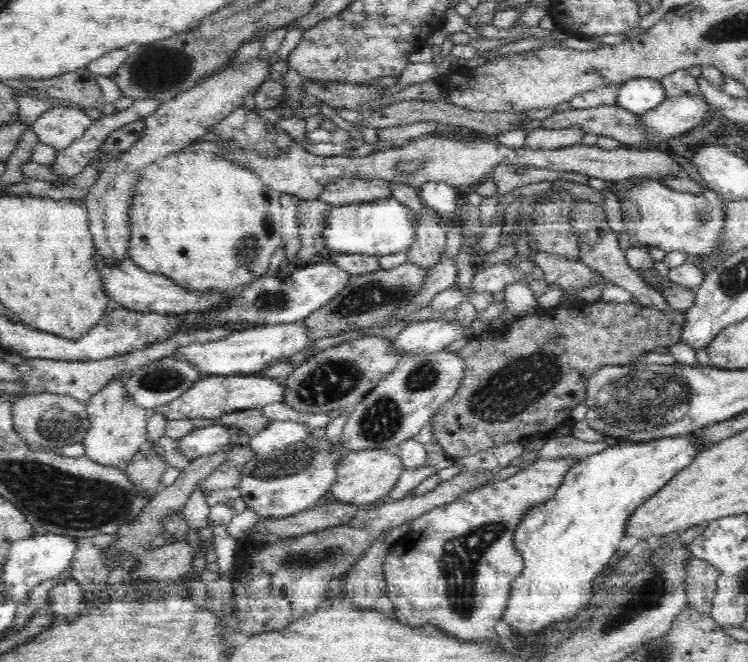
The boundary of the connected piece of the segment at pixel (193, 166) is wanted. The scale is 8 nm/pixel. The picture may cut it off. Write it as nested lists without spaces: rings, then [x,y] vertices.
[[[180,150],[178,154],[170,153],[168,156],[164,156],[164,158],[156,159],[137,174],[138,181],[134,185],[134,193],[130,199],[129,207],[130,233],[128,250],[129,258],[136,263],[137,267],[157,275],[164,274],[164,276],[173,280],[178,287],[185,288],[185,291],[199,291],[201,294],[219,294],[224,296],[231,295],[232,293],[236,294],[239,291],[238,286],[242,286],[242,284],[249,285],[260,277],[271,273],[268,268],[270,266],[270,258],[280,248],[283,239],[282,223],[280,222],[283,205],[279,199],[281,193],[273,191],[267,184],[264,184],[264,181],[260,180],[258,175],[247,168],[230,162],[228,159],[213,158],[203,151],[193,154],[186,150]]]

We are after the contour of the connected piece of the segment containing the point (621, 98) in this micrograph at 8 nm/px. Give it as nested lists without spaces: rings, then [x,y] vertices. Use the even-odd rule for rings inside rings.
[[[634,78],[620,84],[616,106],[639,115],[656,108],[666,98],[664,87],[659,80]]]

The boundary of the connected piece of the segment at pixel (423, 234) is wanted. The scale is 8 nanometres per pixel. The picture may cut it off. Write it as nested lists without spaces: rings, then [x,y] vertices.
[[[436,216],[420,218],[414,242],[409,246],[407,262],[420,268],[432,268],[441,260],[446,244],[446,227],[440,224]]]

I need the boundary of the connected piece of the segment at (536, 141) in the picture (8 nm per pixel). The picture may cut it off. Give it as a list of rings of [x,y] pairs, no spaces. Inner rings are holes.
[[[578,125],[559,129],[539,127],[526,131],[524,145],[532,150],[558,149],[580,143],[584,135]]]

